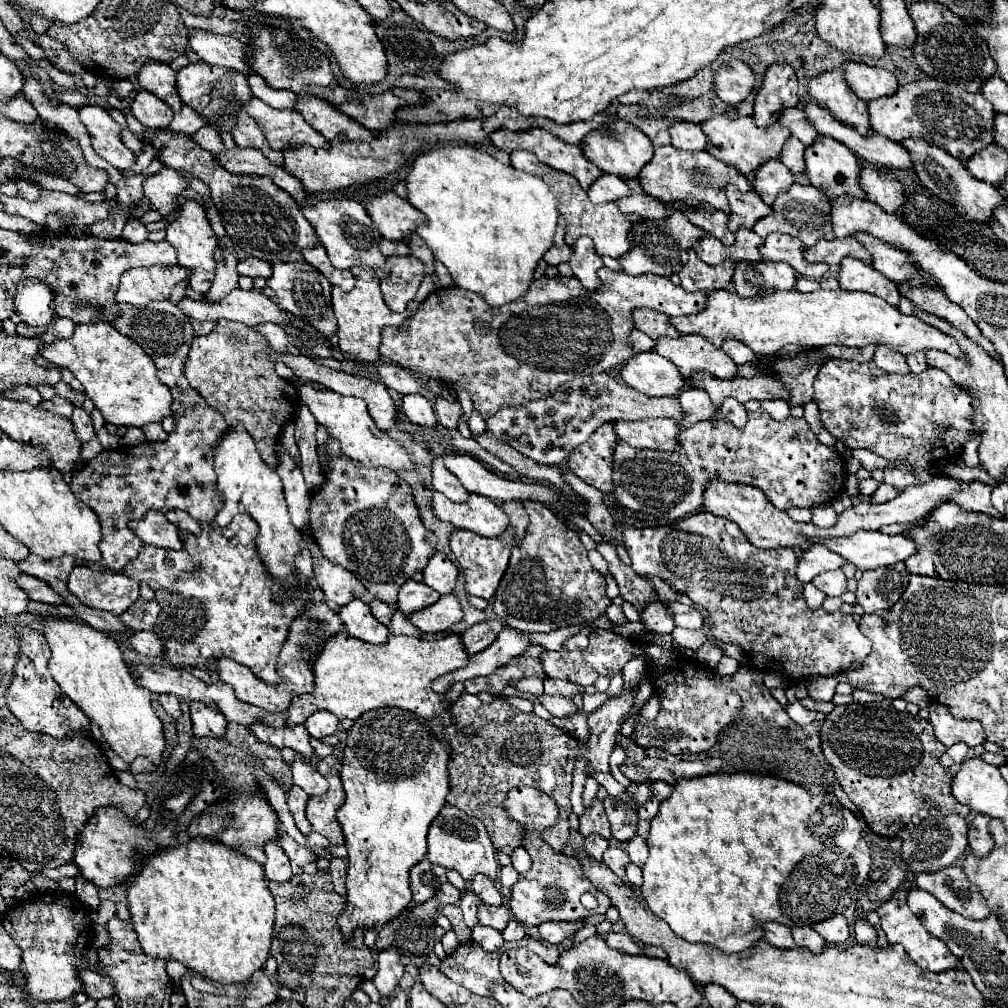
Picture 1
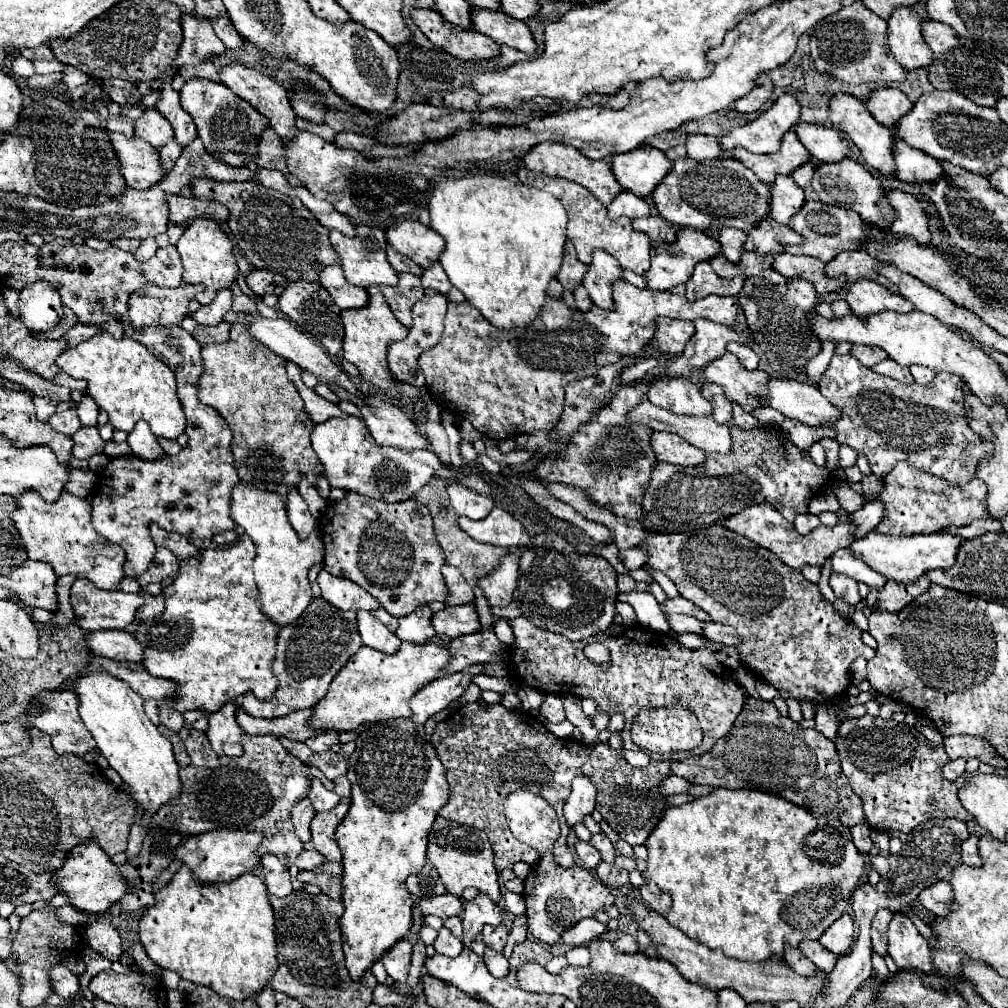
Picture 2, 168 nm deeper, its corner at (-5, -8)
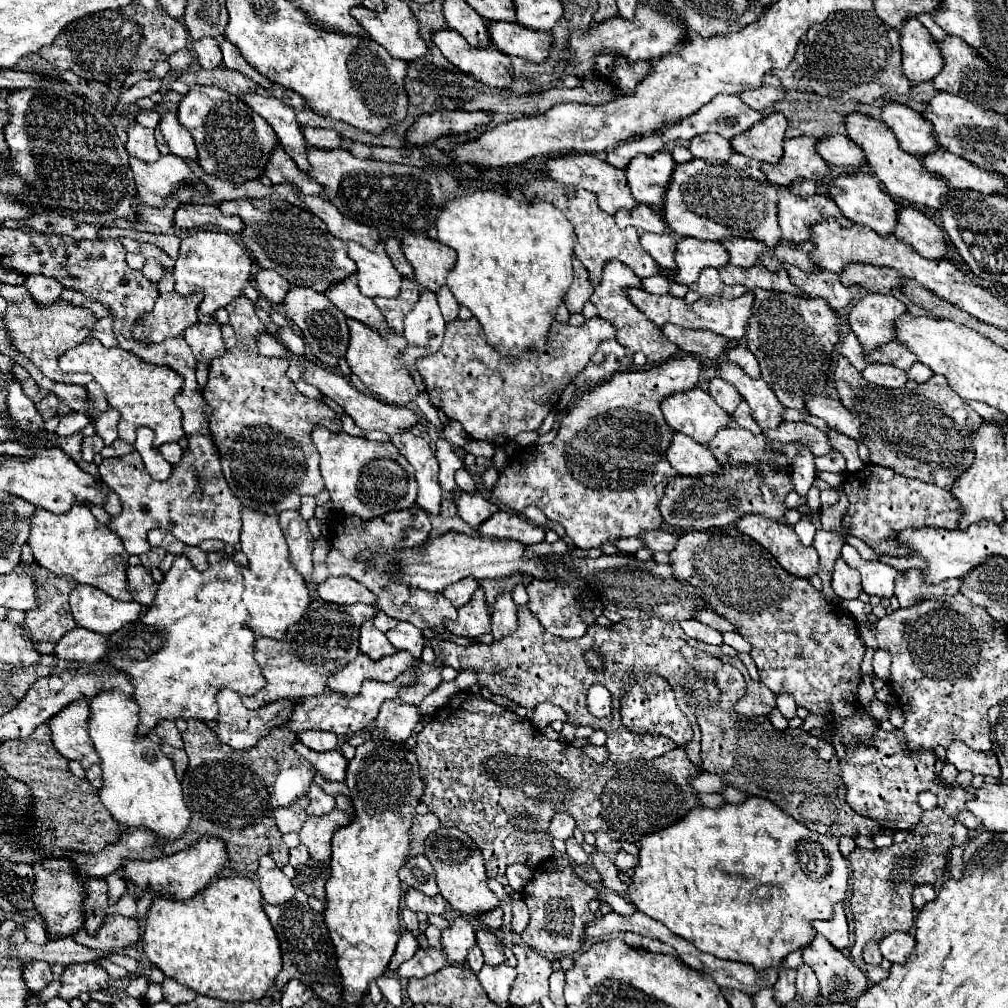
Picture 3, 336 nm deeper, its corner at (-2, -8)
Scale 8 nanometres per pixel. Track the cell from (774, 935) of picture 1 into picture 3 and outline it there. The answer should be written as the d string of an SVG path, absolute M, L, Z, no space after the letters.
M799 966L797 968L797 996L801 998L803 1004L811 1004L817 1000L817 978L809 966Z

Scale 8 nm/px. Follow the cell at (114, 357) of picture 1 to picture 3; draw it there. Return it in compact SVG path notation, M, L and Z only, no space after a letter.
M85 338L79 346L67 350L59 358L59 366L65 372L89 372L93 378L101 384L101 388L107 394L109 406L117 408L121 414L119 420L119 438L133 444L135 442L135 430L139 426L147 426L155 432L153 446L159 448L165 442L179 442L185 434L181 428L181 408L175 404L175 394L183 388L183 378L173 372L169 366L153 366L147 362L141 362L135 354L129 354L127 350L115 346L105 348L97 338Z

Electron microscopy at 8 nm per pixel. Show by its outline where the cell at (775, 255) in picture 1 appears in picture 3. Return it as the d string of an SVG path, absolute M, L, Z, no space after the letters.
M785 266L791 280L813 298L823 298L833 310L847 308L857 298L863 296L863 290L859 286L843 286L839 280L839 274L829 274L827 270L817 270L817 274L801 274L801 270L793 270L793 266Z

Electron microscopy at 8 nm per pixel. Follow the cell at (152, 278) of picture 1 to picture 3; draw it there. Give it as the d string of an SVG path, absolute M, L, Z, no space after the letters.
M175 292L159 294L153 314L133 328L135 336L141 342L163 342L183 336L189 326L197 324L197 306L201 300L201 294L193 294L193 298L181 298Z

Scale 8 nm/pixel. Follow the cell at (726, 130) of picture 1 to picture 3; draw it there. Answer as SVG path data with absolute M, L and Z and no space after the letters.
M817 138L785 140L785 154L777 164L761 164L761 172L775 186L791 186L797 180L823 182L829 178L829 164L817 154Z

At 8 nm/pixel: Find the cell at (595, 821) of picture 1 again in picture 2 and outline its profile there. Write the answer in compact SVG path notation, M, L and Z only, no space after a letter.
M604 832L592 834L592 838L590 838L590 844L592 844L594 848L598 848L598 850L600 850L600 854L602 854L602 860L604 860L604 862L612 862L612 860L614 860L614 856L616 856L616 850L614 850L614 846L612 846L610 838L608 838Z

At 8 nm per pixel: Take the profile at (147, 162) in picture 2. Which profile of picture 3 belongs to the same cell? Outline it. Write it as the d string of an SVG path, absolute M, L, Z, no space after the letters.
M173 154L161 156L157 162L137 162L137 158L129 158L129 166L141 202L151 208L163 208L179 186L193 186L203 196L209 196L209 188L189 170L187 162Z

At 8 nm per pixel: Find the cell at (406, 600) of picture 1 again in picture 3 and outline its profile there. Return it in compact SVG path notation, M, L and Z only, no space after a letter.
M399 622L393 630L387 632L387 638L397 650L405 650L413 658L421 658L425 638L423 638L423 632L415 628L411 622Z

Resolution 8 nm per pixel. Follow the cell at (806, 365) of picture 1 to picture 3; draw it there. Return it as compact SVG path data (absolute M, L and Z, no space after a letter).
M887 342L883 346L879 346L873 352L867 352L867 360L869 362L883 362L883 364L893 364L901 370L909 370L915 362L917 356L913 356L901 342Z

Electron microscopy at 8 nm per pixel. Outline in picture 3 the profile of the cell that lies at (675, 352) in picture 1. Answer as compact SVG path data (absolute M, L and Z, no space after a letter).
M723 362L717 368L717 374L725 380L729 380L743 396L743 400L751 406L753 420L763 428L777 428L783 422L785 406L777 402L777 396L773 390L769 390L767 382L763 378L753 380L743 370L737 370L737 366L729 366L729 362Z

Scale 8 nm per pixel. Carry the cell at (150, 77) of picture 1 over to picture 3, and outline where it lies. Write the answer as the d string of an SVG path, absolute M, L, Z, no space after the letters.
M165 112L159 128L163 132L165 144L169 146L171 154L181 156L185 160L197 160L197 148L195 148L193 136L179 124L179 120L177 120L175 114Z

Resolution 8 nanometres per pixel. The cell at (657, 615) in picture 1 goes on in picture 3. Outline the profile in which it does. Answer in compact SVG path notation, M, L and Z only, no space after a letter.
M685 620L685 622L681 622L681 628L689 638L695 638L695 640L701 640L701 642L707 642L707 644L717 644L717 646L723 644L721 632L705 626L697 620Z

